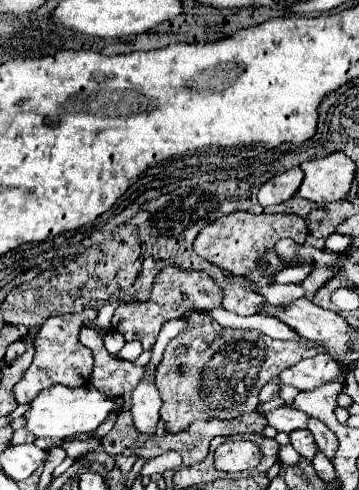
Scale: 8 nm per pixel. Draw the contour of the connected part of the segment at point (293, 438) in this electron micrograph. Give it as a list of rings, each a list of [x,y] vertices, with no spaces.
[[[308,429],[292,431],[292,433],[290,433],[290,443],[294,445],[294,449],[296,449],[300,455],[304,455],[304,457],[308,457],[308,459],[312,459],[314,453],[316,453],[316,449],[318,449],[316,443],[314,443],[312,433],[310,433]]]

